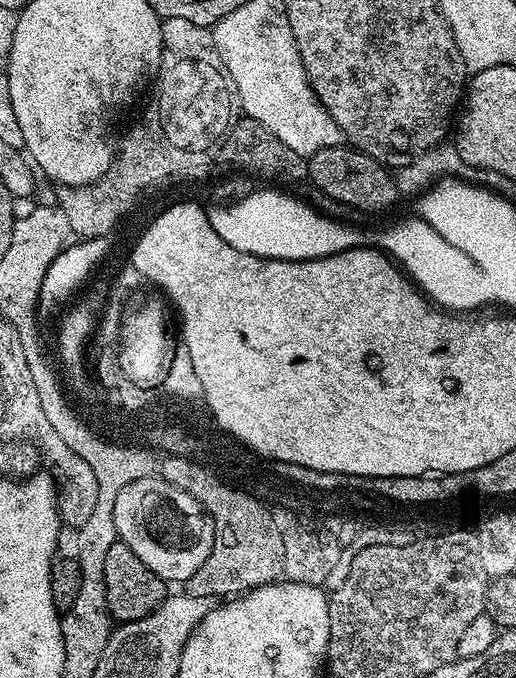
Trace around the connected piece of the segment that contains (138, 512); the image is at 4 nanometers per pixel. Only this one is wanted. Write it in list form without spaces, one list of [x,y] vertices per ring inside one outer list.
[[[153,474],[130,482],[130,486],[122,486],[114,498],[117,537],[130,546],[158,578],[167,582],[186,582],[208,552],[212,540],[211,522],[200,515],[199,502],[192,504],[192,495],[184,496],[185,488],[176,492],[178,487],[163,475]]]

